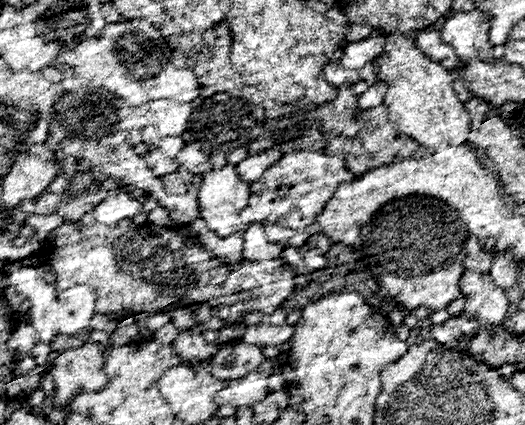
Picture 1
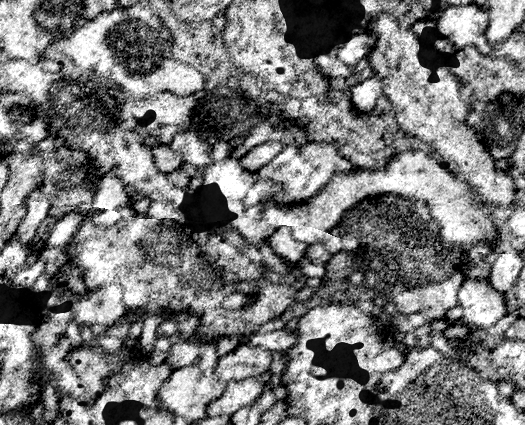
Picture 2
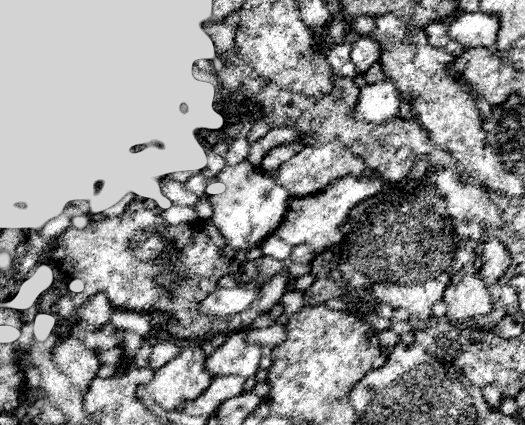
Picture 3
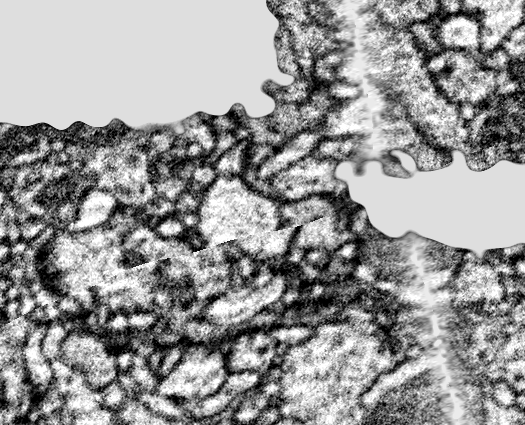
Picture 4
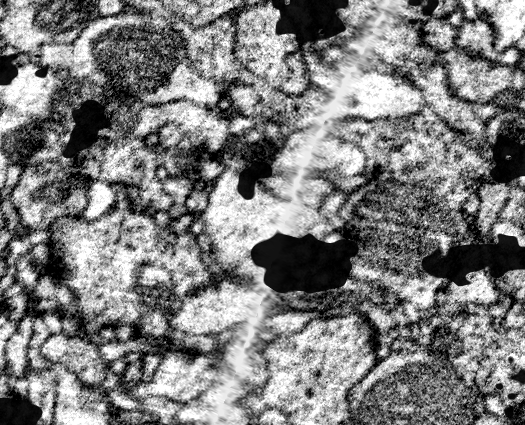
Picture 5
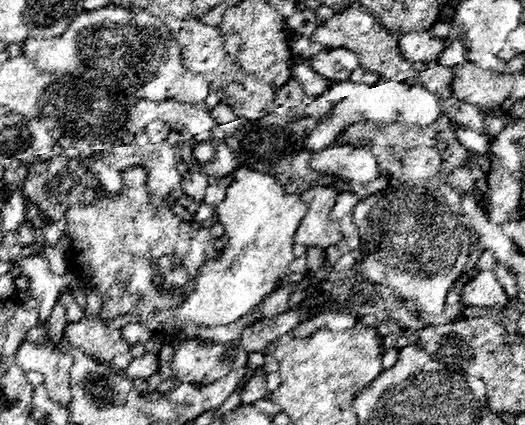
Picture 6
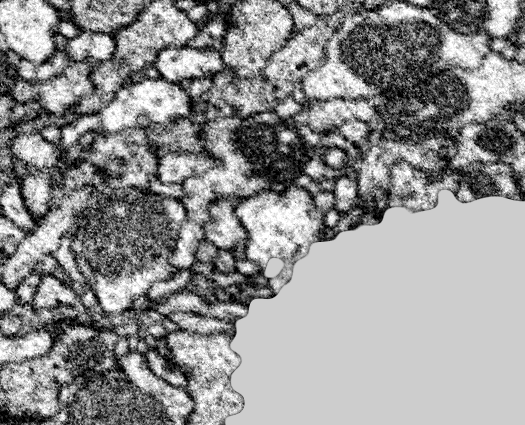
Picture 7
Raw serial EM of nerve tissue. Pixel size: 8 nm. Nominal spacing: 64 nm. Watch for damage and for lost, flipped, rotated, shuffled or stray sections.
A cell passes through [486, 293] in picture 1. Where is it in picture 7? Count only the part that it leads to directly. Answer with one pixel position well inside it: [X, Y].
[51, 293]

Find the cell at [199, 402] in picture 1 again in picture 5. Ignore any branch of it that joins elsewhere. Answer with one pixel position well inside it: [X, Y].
[182, 376]

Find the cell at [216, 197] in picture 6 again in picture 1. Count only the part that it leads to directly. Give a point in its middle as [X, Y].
[174, 184]

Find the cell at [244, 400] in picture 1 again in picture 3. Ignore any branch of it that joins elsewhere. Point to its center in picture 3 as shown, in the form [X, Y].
[231, 386]

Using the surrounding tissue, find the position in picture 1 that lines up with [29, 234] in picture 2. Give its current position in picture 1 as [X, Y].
[1, 241]

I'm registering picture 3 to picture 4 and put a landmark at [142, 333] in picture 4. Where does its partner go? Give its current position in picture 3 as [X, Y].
[128, 331]

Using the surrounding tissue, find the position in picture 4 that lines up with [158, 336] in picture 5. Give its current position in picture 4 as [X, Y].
[175, 331]

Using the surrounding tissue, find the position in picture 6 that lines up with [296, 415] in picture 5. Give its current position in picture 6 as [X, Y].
[308, 420]

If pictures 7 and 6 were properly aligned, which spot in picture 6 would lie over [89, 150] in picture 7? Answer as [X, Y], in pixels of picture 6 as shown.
[450, 148]

